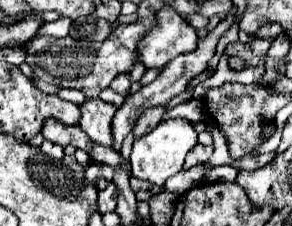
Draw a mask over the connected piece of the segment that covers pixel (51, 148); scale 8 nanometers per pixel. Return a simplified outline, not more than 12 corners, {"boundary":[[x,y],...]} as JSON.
{"boundary":[[47,140],[41,144],[42,153],[56,161],[64,156],[61,146]]}

